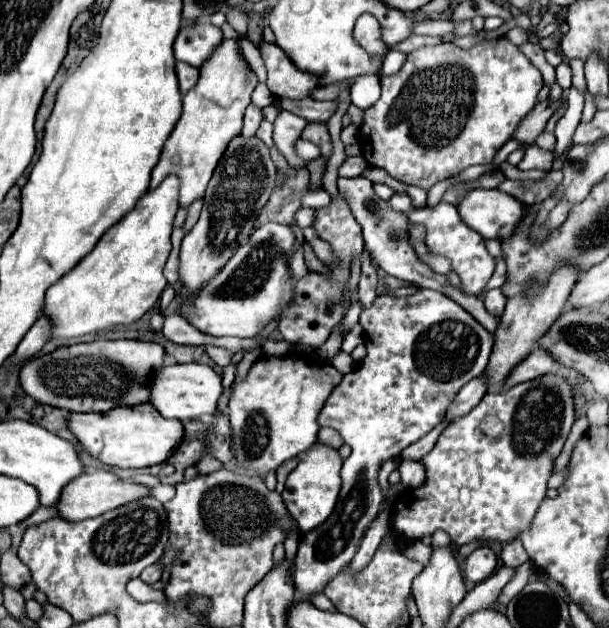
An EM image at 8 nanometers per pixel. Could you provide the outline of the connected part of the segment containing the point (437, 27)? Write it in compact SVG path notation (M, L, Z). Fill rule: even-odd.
M423 21L415 23L413 33L417 35L437 35L437 37L453 37L453 23L451 21Z

